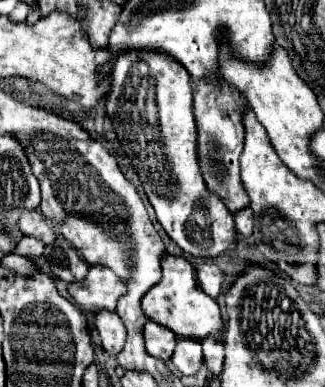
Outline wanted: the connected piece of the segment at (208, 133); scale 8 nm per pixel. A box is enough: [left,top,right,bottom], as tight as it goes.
[194,80,248,212]

